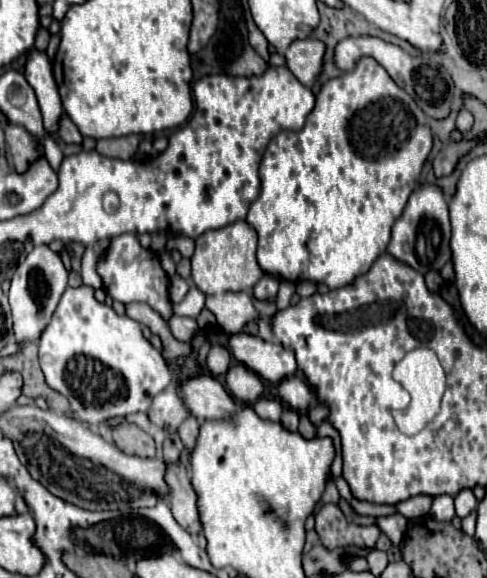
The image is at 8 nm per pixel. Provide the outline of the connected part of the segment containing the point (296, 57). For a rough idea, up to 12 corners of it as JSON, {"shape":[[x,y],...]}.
{"shape":[[295,40],[285,50],[287,68],[311,88],[321,74],[325,46]]}

